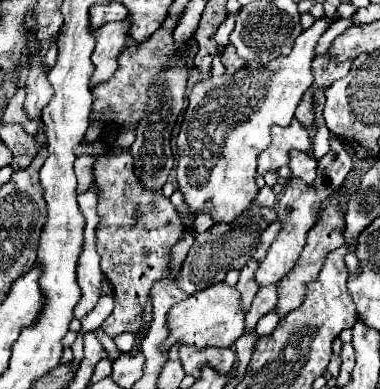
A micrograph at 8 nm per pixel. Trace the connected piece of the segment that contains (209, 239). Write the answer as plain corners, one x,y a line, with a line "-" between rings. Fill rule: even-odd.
263,186
263,188
257,192
257,196
255,196
251,208
245,212
247,216
243,216
243,218
249,218
245,224
241,224
241,222
221,224
221,222
219,222
219,224
211,226
209,230
197,234
197,236
195,236
195,244
191,246
191,250
189,250
189,254
187,254
185,262
183,262
181,276
179,276
179,288
183,288
185,294
193,294
195,290
201,290
201,288
205,288
205,286
209,286
209,284
213,284
213,282
221,282
221,280
225,278
225,272
227,272
227,270
231,270
231,268
241,270
241,268
251,260
251,254
253,254
253,250
257,248
257,244
259,244
261,232
269,226
267,220
261,216
259,208
263,208
263,206
265,206
265,208
275,208
275,204
277,204
277,196
275,196
273,188
271,188
271,186
-
253,214
257,214
259,220
255,220
-
199,280
205,282
205,284
199,284

